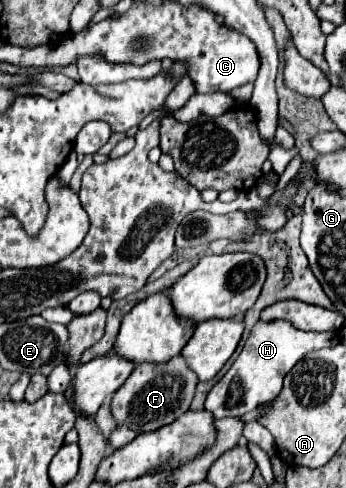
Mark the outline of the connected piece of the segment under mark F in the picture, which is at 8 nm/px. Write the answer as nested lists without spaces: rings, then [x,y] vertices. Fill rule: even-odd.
[[[181,356],[171,358],[163,364],[137,364],[127,382],[113,394],[111,412],[117,424],[129,424],[137,434],[159,430],[175,422],[189,410],[197,386],[197,374],[185,364]]]

